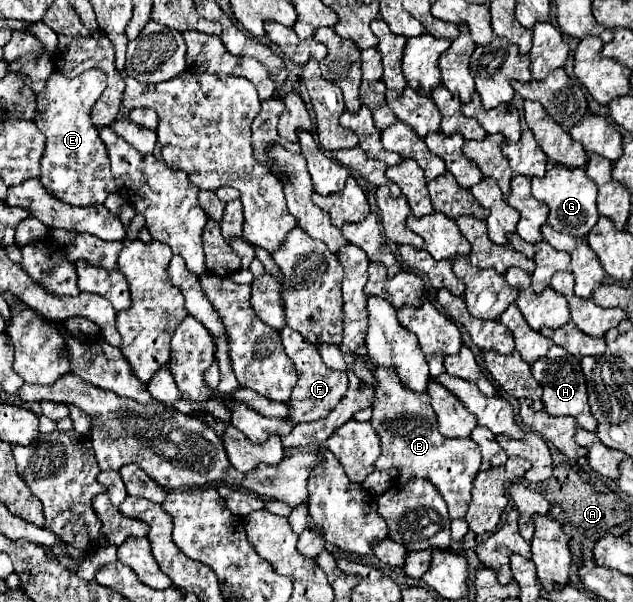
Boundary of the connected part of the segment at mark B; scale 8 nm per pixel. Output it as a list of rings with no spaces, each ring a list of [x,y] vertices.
[[[374,369],[374,373],[376,373],[376,405],[372,407],[370,425],[376,429],[380,443],[382,443],[382,455],[376,461],[376,469],[386,471],[398,483],[404,483],[410,477],[422,477],[422,479],[432,481],[432,485],[440,491],[440,495],[444,497],[444,501],[448,505],[450,519],[462,519],[466,515],[466,509],[470,503],[472,481],[482,463],[478,445],[470,437],[446,439],[444,435],[440,435],[440,431],[436,427],[436,415],[430,407],[428,395],[412,393],[412,389],[404,389],[404,385],[400,385],[400,377],[396,377],[396,373],[392,373],[392,369]]]

